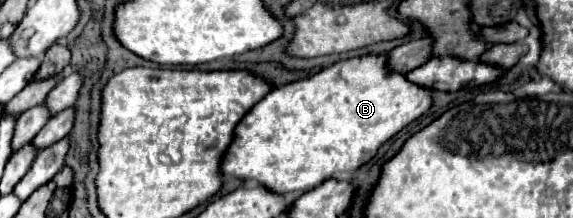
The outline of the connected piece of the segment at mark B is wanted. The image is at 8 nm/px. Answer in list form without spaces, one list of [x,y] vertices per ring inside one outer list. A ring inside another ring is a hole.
[[[370,53],[338,61],[312,77],[272,89],[270,97],[264,97],[260,105],[254,105],[236,129],[236,137],[224,159],[224,173],[238,179],[256,179],[274,193],[314,189],[330,179],[334,171],[356,171],[360,165],[368,163],[390,137],[432,107],[432,93],[432,89],[412,83],[406,75],[392,71],[386,55]]]

